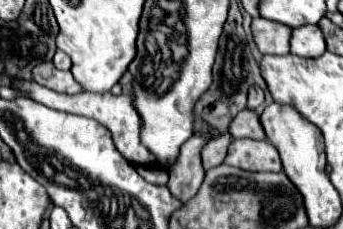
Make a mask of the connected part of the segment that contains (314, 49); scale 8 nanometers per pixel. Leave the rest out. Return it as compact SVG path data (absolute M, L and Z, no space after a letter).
M303 25L293 29L291 35L291 53L299 57L321 57L325 51L325 41L319 25Z

